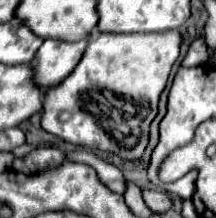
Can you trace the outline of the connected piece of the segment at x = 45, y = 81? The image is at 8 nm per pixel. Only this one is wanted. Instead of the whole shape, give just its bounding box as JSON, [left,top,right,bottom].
[35,39,87,89]

